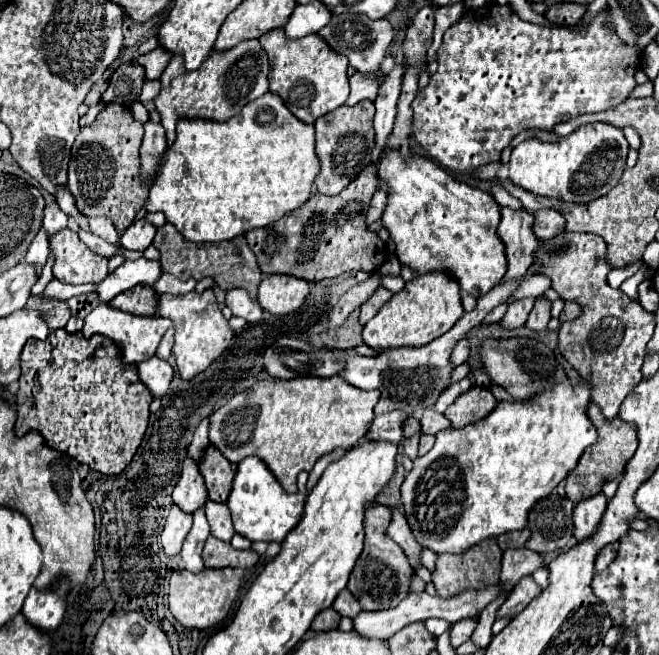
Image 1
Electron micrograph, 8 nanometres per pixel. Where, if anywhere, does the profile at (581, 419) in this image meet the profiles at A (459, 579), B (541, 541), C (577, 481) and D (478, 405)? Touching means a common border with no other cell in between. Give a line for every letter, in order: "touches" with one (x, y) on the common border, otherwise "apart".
A: touches (467, 548)
B: touches (532, 506)
C: touches (590, 445)
D: touches (477, 420)

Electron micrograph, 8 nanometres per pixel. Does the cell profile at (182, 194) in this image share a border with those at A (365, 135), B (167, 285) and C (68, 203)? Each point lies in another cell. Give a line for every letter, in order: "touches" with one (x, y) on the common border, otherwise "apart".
A: touches (316, 156)
B: apart
C: apart

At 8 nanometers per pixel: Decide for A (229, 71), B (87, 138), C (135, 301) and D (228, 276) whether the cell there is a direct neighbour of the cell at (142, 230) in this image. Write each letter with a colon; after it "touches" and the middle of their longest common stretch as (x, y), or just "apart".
A: apart
B: touches (126, 227)
C: apart
D: touches (154, 235)

